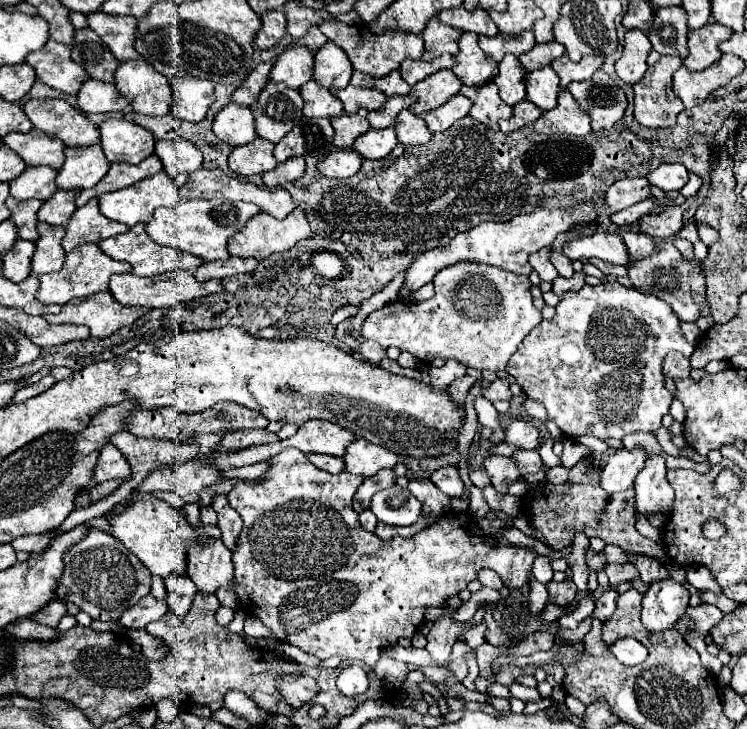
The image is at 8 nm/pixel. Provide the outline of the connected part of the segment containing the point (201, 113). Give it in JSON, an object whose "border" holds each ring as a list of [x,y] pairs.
{"border":[[[183,79],[173,81],[173,103],[171,111],[183,121],[205,119],[209,107],[215,103],[215,85],[207,79]]]}

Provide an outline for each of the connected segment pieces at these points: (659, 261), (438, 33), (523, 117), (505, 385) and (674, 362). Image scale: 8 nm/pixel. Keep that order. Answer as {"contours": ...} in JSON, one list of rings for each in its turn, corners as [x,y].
{"contours":[[[[657,241],[657,247],[659,251],[655,255],[635,261],[635,267],[629,267],[629,279],[633,281],[635,289],[667,301],[681,321],[695,323],[701,317],[701,309],[709,307],[701,265],[697,259],[687,261],[669,241]]],[[[437,17],[427,21],[427,27],[423,31],[423,39],[425,39],[425,49],[431,51],[435,57],[449,53],[455,55],[457,51],[457,39],[463,31],[455,29],[451,25],[441,23]]],[[[523,99],[521,103],[517,103],[517,105],[513,107],[513,115],[511,115],[509,119],[499,121],[501,131],[503,131],[503,133],[511,133],[511,131],[517,131],[517,129],[521,129],[521,127],[525,127],[525,125],[531,125],[531,123],[535,123],[535,121],[541,117],[541,113],[543,113],[543,111],[541,111],[537,105],[533,105],[531,101]]],[[[495,379],[487,389],[483,389],[483,395],[493,403],[493,401],[511,401],[511,391],[509,391],[509,381],[507,379]]],[[[671,353],[663,361],[663,375],[671,377],[671,379],[685,379],[685,377],[689,377],[689,371],[691,371],[689,359],[683,357],[683,355]]]]}

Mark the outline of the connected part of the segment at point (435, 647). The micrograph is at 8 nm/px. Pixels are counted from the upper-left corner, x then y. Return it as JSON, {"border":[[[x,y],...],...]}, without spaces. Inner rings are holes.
{"border":[[[443,617],[433,623],[433,629],[427,635],[427,651],[431,653],[431,659],[435,665],[445,667],[445,663],[451,657],[451,647],[457,641],[457,635],[465,629],[473,627],[471,623],[457,623],[451,617]]]}

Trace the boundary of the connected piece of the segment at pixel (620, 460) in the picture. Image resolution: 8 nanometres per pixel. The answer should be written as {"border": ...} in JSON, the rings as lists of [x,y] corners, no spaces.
{"border":[[[629,449],[615,451],[599,475],[601,487],[607,493],[631,489],[637,473],[643,469],[645,457],[647,457],[645,451],[629,451]]]}

